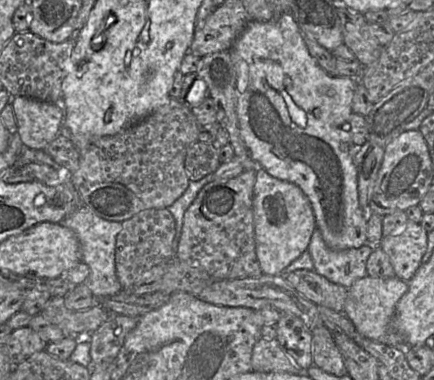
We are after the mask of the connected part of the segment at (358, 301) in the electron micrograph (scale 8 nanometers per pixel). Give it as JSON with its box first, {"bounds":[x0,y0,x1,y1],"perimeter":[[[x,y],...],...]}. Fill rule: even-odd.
{"bounds":[343,276,408,346],"perimeter":[[[365,276],[357,279],[350,288],[343,313],[351,320],[362,336],[390,346],[400,346],[403,342],[392,331],[392,321],[396,305],[408,290],[408,283],[397,278],[373,278]]]}

